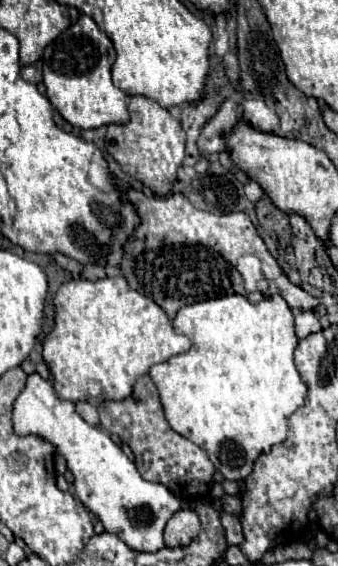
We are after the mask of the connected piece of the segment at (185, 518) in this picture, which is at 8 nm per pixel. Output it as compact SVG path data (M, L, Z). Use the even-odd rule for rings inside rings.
M179 509L173 513L173 517L167 521L163 531L165 547L187 547L199 533L199 517L195 511Z

